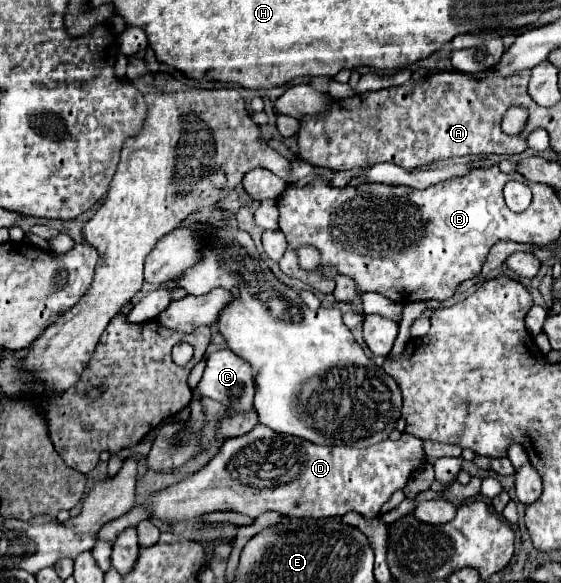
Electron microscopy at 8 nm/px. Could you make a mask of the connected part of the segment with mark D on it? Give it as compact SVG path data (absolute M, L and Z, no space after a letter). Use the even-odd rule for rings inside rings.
M257 424L245 436L225 440L201 470L153 494L147 504L153 508L151 516L161 520L189 520L211 512L239 512L257 518L267 510L315 520L347 512L375 518L391 494L405 488L411 474L423 464L423 440L407 432L395 442L383 440L359 450L351 446L319 446Z

